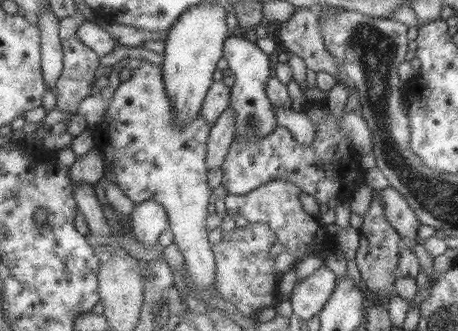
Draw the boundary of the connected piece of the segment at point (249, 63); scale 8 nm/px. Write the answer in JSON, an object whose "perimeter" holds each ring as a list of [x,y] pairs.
{"perimeter":[[[238,32],[224,39],[222,57],[225,57],[228,68],[234,75],[228,103],[228,107],[231,107],[233,113],[235,113],[235,120],[233,120],[233,123],[235,123],[234,137],[243,139],[245,143],[261,141],[277,125],[275,110],[273,110],[274,105],[265,96],[265,81],[271,77],[269,57],[255,43],[248,41]]]}

